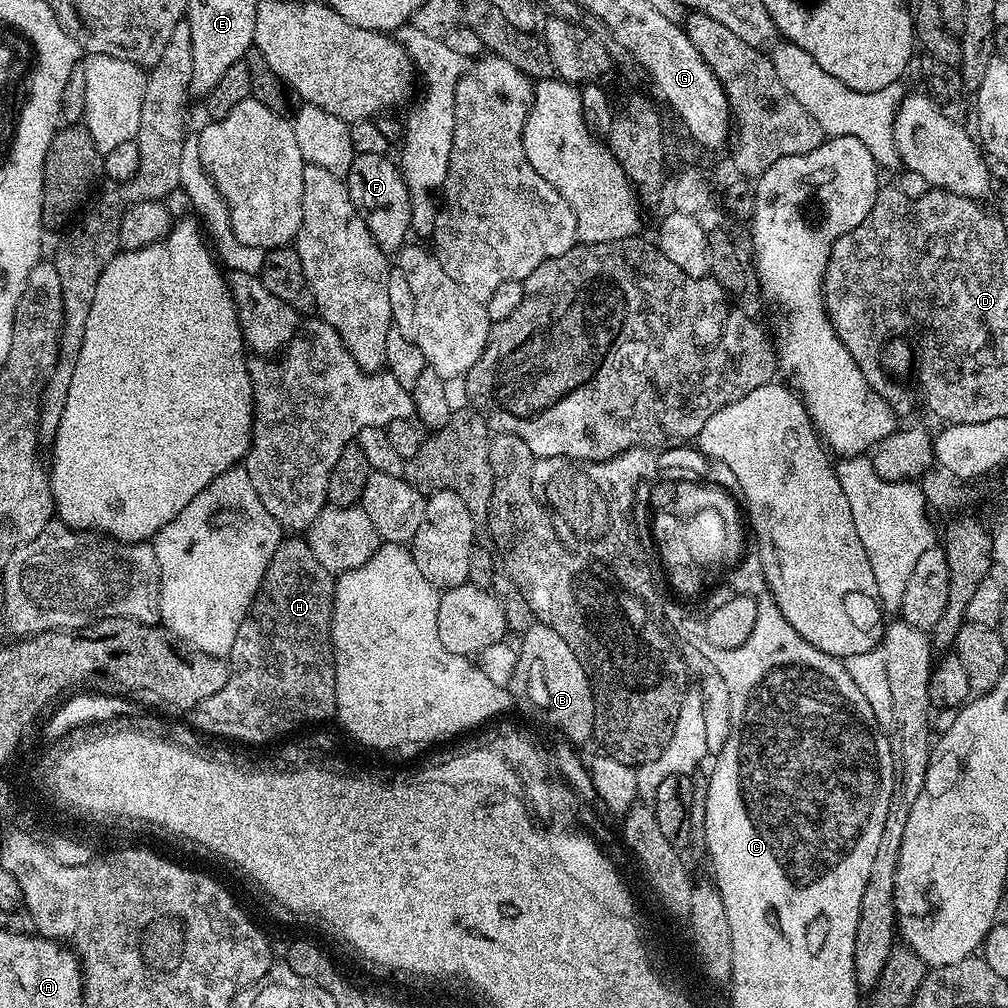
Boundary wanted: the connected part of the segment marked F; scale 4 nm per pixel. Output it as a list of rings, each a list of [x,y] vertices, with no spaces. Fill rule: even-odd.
[[[355,153],[346,183],[350,198],[360,211],[360,216],[376,240],[376,245],[386,254],[396,254],[409,239],[408,227],[412,224],[414,197],[408,190],[404,173],[400,171],[397,161],[388,159],[385,154]]]

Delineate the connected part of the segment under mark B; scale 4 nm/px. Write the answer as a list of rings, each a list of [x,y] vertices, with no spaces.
[[[533,622],[519,637],[517,666],[513,672],[510,691],[515,707],[528,716],[549,724],[563,739],[582,746],[594,736],[594,698],[582,662],[574,658],[574,650],[566,646],[550,626]]]

